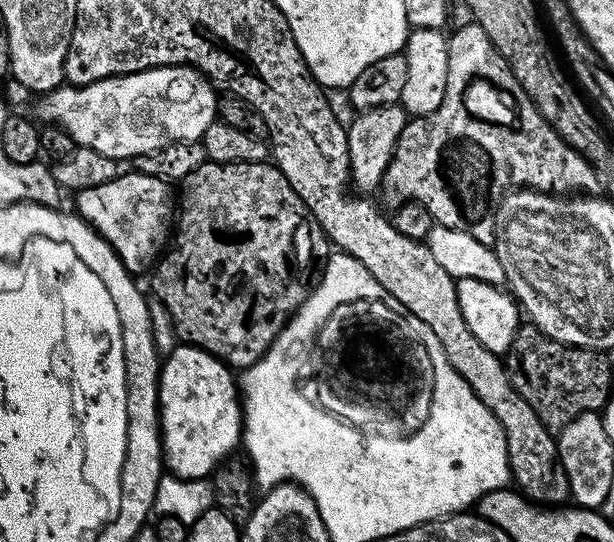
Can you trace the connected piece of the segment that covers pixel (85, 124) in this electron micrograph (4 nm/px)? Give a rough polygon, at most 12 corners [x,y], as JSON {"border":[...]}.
{"border":[[185,64],[62,86],[42,118],[119,162],[218,119]]}

